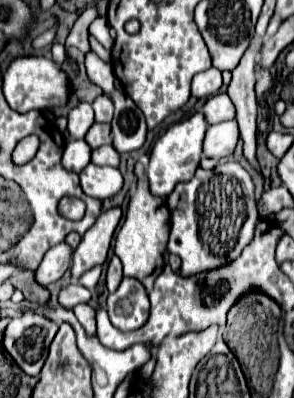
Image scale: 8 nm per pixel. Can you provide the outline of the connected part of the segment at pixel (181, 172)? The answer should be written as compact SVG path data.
M196 112L194 116L172 124L154 142L150 150L150 164L148 164L148 180L150 180L150 190L154 196L168 196L178 182L188 182L192 178L202 156L204 132L206 132L206 120L202 112Z

